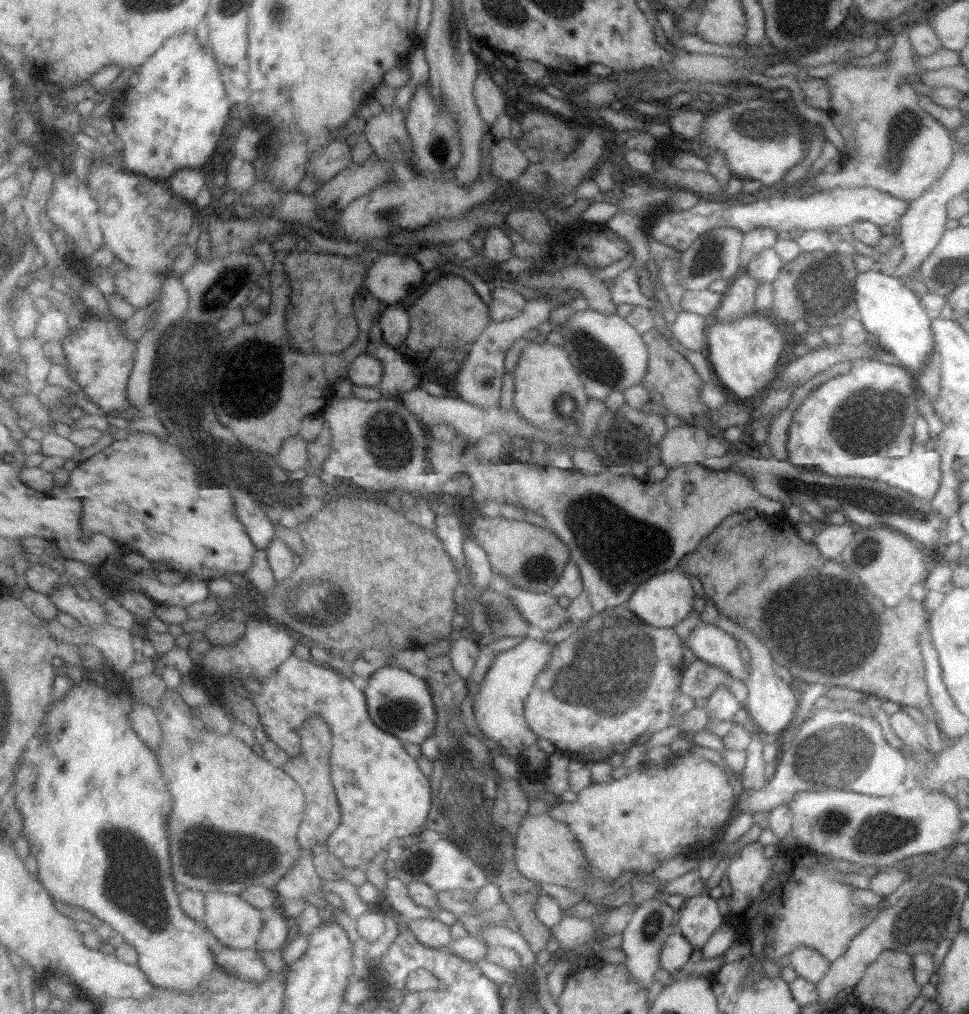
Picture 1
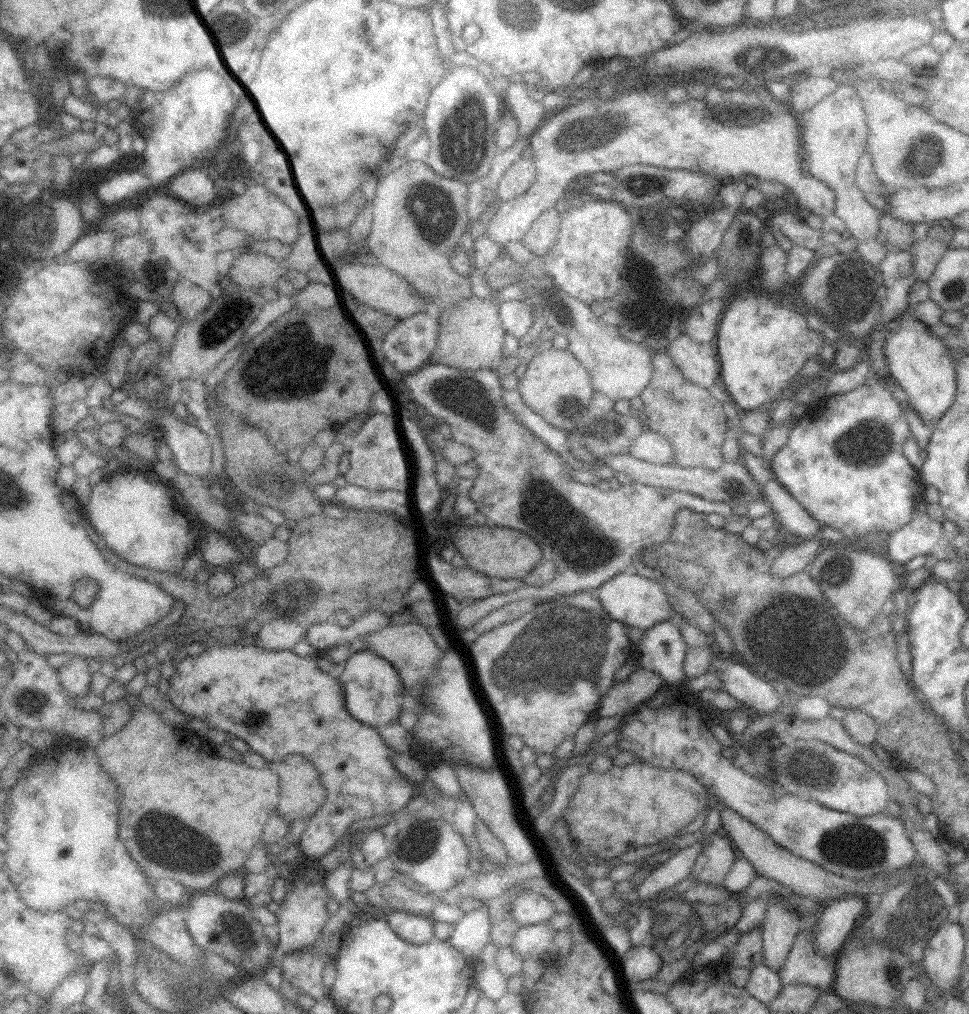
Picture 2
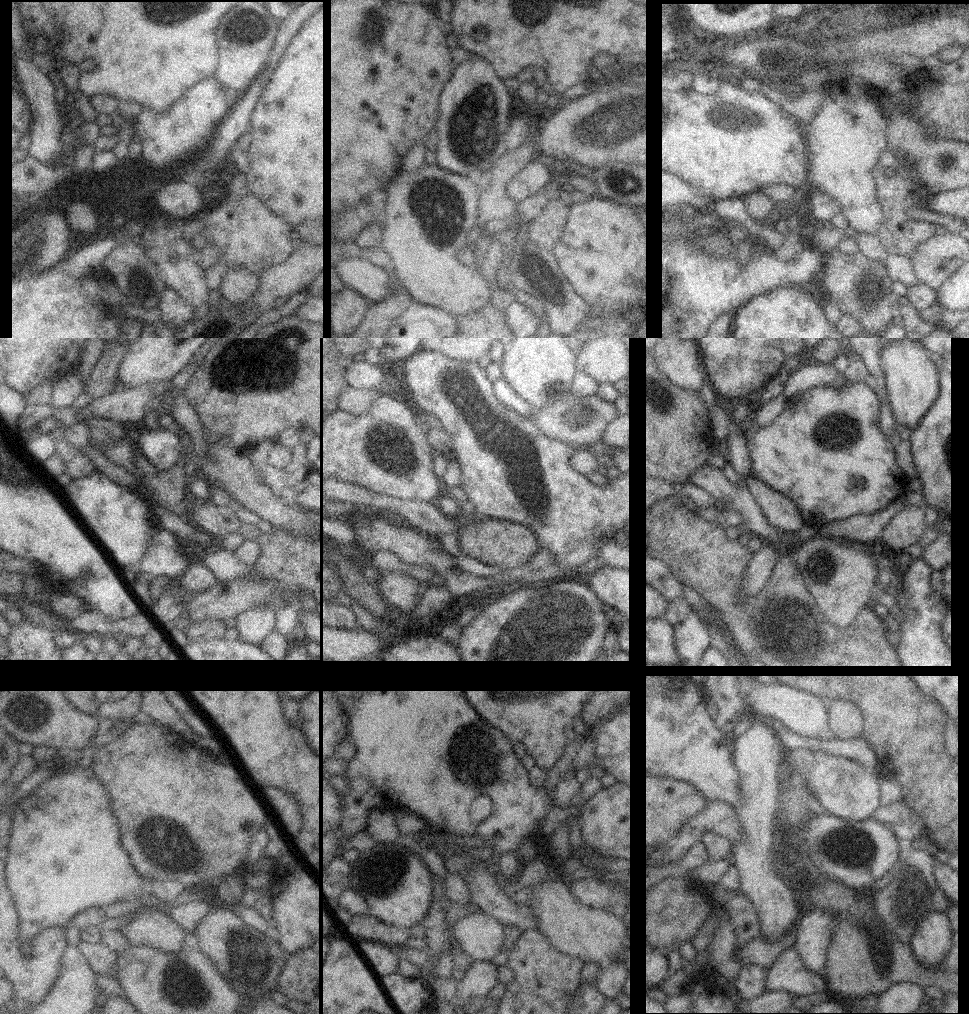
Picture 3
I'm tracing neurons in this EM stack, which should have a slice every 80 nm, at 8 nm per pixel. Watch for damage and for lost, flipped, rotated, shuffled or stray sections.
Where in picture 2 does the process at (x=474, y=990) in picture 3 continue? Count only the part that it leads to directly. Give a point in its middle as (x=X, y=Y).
(x=536, y=939)

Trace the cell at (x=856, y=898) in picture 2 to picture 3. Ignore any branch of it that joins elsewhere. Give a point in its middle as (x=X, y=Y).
(x=815, y=930)

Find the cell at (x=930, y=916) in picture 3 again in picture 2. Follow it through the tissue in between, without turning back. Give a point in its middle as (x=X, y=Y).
(x=943, y=958)

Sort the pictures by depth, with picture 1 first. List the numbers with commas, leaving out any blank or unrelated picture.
1, 2, 3

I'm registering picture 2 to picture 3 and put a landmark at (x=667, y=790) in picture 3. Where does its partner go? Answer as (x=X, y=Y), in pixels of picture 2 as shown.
(x=671, y=792)

